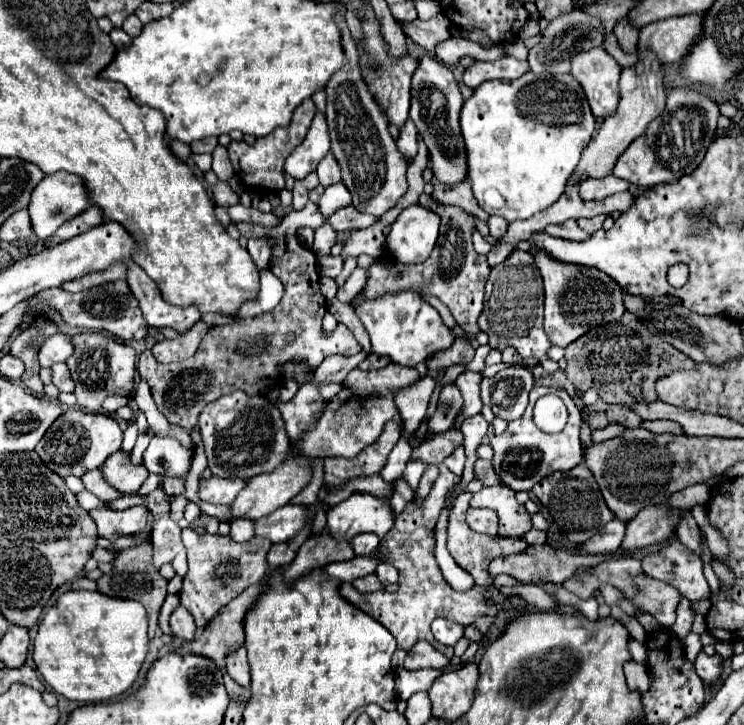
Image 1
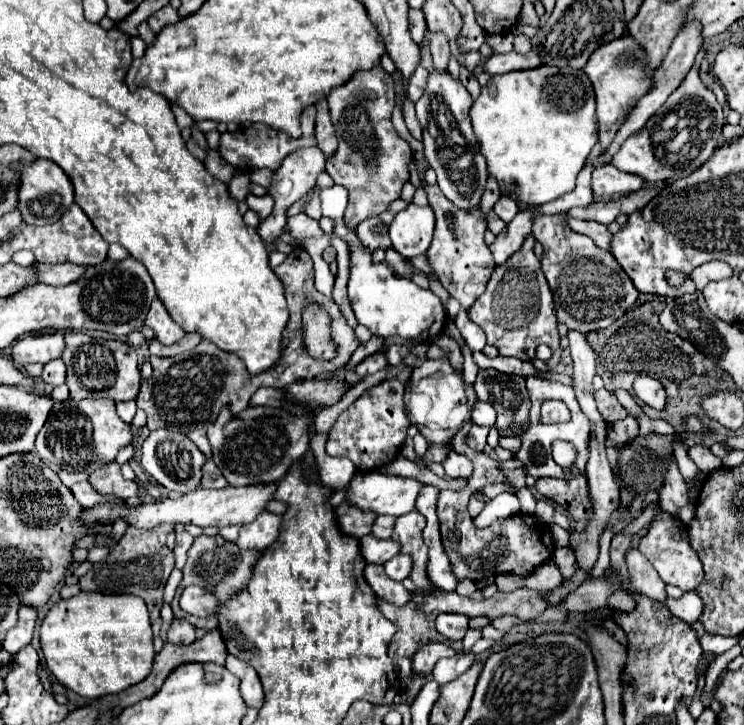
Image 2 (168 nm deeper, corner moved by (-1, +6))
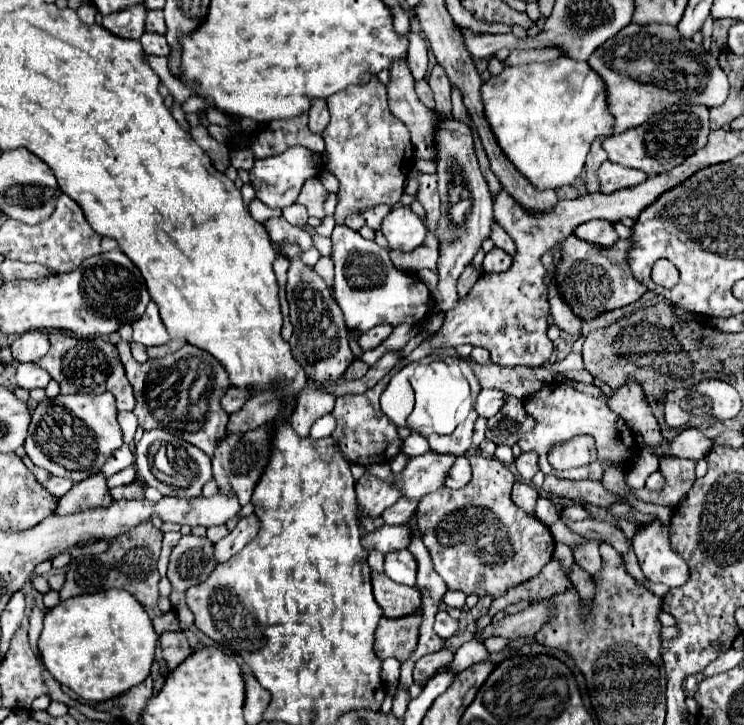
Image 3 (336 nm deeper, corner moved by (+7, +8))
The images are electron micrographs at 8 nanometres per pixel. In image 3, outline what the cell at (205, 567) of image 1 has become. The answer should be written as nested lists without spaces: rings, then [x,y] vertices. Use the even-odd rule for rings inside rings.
[[[188,534],[182,536],[180,542],[174,546],[168,564],[168,578],[172,582],[170,602],[184,630],[194,624],[192,612],[180,610],[180,606],[184,606],[184,594],[190,586],[204,582],[216,566],[218,564],[214,560],[214,544],[208,538]]]

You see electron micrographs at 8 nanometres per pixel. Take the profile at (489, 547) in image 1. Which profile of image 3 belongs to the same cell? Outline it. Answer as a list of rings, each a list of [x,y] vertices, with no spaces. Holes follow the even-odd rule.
[[[470,456],[468,460],[474,470],[472,482],[460,490],[440,488],[426,494],[418,506],[418,530],[424,546],[432,556],[434,570],[442,576],[448,590],[462,590],[466,596],[476,594],[482,598],[488,594],[492,598],[498,598],[512,586],[534,578],[552,560],[554,538],[540,520],[528,516],[510,500],[512,484],[516,482],[516,478],[500,460],[484,456]]]

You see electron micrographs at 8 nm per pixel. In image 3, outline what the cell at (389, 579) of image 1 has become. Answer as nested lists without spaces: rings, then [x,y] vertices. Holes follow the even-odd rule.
[[[394,550],[386,554],[384,572],[388,578],[392,578],[398,584],[414,586],[416,582],[416,560],[408,550]]]

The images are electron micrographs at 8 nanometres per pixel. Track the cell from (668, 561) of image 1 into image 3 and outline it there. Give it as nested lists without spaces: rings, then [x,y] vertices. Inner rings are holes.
[[[652,520],[646,524],[646,528],[642,528],[634,540],[632,540],[632,546],[634,546],[634,552],[638,556],[638,562],[640,562],[640,568],[644,572],[644,576],[650,580],[650,582],[660,582],[660,584],[666,584],[670,588],[676,588],[676,586],[682,586],[686,582],[686,578],[690,576],[688,572],[688,564],[670,548],[670,528],[668,526],[662,526],[660,522]]]

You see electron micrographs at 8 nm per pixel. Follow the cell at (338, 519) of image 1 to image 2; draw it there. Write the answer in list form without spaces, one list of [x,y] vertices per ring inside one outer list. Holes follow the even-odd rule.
[[[358,472],[348,484],[346,502],[354,508],[374,512],[376,516],[402,516],[414,510],[414,502],[420,488],[422,482],[414,478]]]

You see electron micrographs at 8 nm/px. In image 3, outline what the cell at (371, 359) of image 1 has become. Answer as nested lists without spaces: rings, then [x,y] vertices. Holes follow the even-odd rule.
[[[354,360],[354,362],[348,366],[348,370],[344,372],[344,378],[346,378],[346,380],[356,380],[356,378],[362,378],[366,372],[368,372],[368,364],[362,362],[362,360]]]

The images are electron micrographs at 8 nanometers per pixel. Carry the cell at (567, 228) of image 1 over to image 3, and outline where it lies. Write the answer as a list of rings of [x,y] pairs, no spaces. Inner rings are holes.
[[[590,220],[580,224],[574,234],[580,240],[586,240],[588,244],[594,244],[596,248],[610,248],[618,242],[618,234],[612,226],[612,222],[608,220]]]

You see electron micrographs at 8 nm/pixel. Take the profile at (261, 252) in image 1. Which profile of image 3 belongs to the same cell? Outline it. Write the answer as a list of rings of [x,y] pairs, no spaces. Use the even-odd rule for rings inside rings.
[[[296,146],[282,156],[270,156],[266,160],[256,160],[254,168],[250,170],[250,184],[256,190],[256,198],[260,198],[270,208],[286,208],[296,202],[300,188],[306,178],[314,178],[320,172],[320,156],[316,152],[310,152],[308,148]]]

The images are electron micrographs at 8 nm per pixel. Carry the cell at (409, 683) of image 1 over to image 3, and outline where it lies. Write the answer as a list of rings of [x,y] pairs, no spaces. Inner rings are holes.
[[[470,640],[470,642],[462,644],[458,648],[458,652],[454,654],[454,660],[450,664],[450,672],[462,672],[462,670],[470,668],[472,664],[488,660],[488,658],[490,658],[490,652],[486,650],[486,646],[482,642]]]

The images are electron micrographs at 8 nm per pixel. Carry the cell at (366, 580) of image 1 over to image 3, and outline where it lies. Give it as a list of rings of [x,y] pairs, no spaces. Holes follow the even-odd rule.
[[[372,572],[372,588],[386,618],[402,618],[420,610],[420,594],[410,586],[394,584],[386,574]]]

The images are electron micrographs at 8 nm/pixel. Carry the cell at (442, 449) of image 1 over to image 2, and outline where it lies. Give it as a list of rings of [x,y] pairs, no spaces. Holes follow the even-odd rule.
[[[472,426],[470,428],[470,434],[466,438],[466,444],[474,450],[484,450],[486,446],[486,436],[488,436],[488,428],[482,428],[482,426]]]

